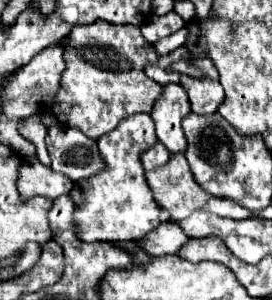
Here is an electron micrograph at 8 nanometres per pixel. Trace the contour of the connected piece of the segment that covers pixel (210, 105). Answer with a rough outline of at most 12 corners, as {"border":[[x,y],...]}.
{"border":[[210,58],[196,66],[206,78],[182,76],[192,112],[214,114],[224,100]]}

